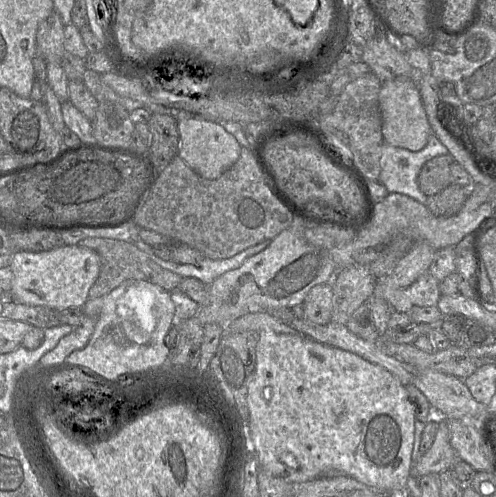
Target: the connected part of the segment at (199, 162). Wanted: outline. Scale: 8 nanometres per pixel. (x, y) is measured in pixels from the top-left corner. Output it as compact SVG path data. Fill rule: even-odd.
M183 119L177 122L178 156L198 175L207 180L219 178L239 159L241 146L236 138L213 121Z

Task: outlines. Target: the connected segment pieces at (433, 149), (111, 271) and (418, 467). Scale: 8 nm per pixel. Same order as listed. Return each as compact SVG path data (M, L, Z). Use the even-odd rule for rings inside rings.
M433 133L426 146L417 152L384 142L380 158L379 181L389 193L406 195L426 206L429 197L422 193L418 187L418 174L428 160L446 154L449 154L449 150Z
M85 238L78 245L97 252L100 257L100 272L96 282L89 290L89 299L107 295L126 280L147 281L171 292L176 290L183 277L159 266L145 252L131 243L109 238Z
M439 418L439 425L431 448L416 463L412 461L412 476L422 477L433 473L439 474L451 469L456 462L456 452L449 441L446 418Z

